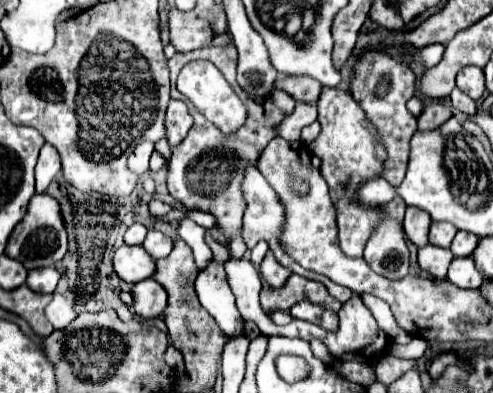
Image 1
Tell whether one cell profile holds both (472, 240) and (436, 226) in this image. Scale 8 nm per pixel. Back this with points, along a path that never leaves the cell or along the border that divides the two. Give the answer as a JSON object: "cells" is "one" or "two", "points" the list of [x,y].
{"cells":"two","points":[[449,248],[458,230]]}

